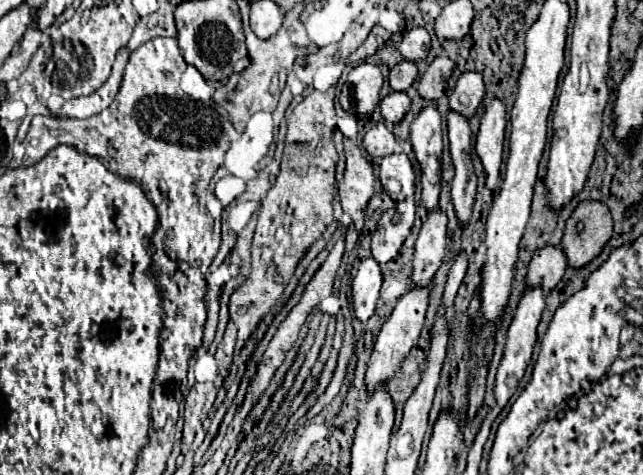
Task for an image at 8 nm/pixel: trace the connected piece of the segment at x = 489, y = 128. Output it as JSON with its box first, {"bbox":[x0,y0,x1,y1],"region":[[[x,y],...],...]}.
{"bbox":[476,99,506,193],"region":[[[492,99],[486,107],[476,135],[476,153],[486,169],[486,187],[496,193],[500,187],[500,163],[506,129],[506,107],[500,99]]]}

